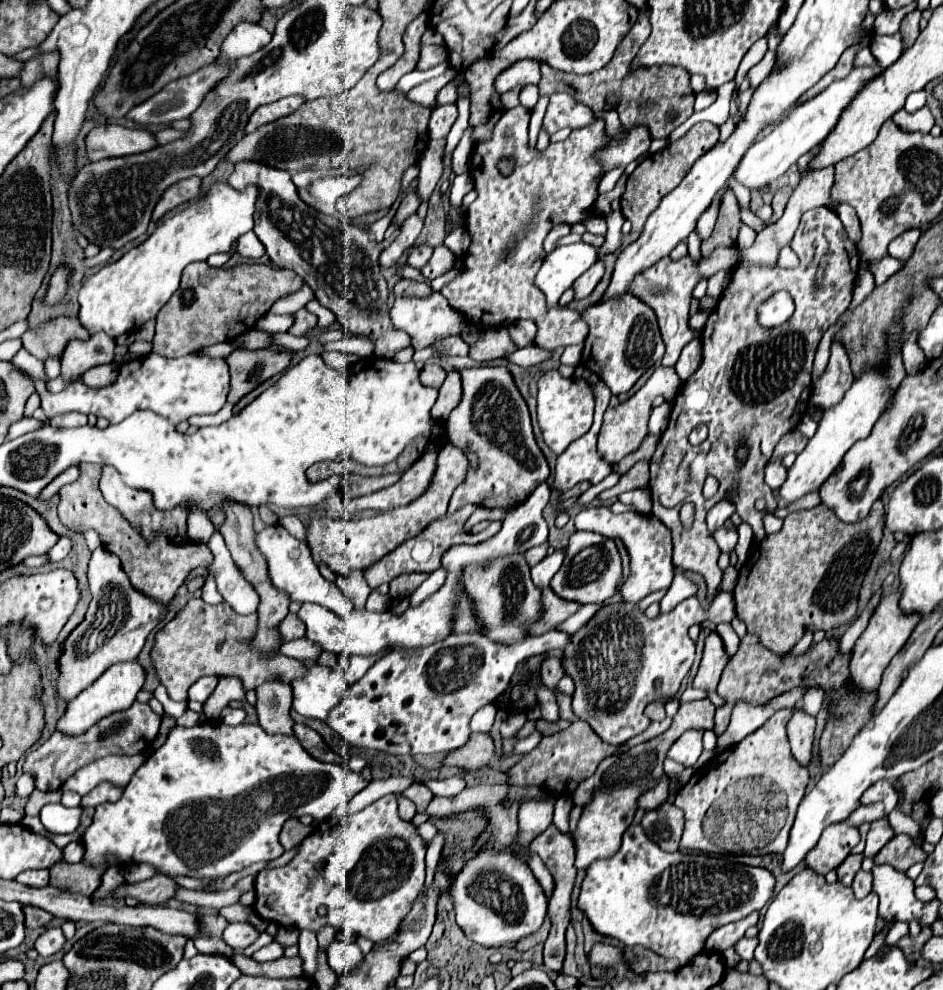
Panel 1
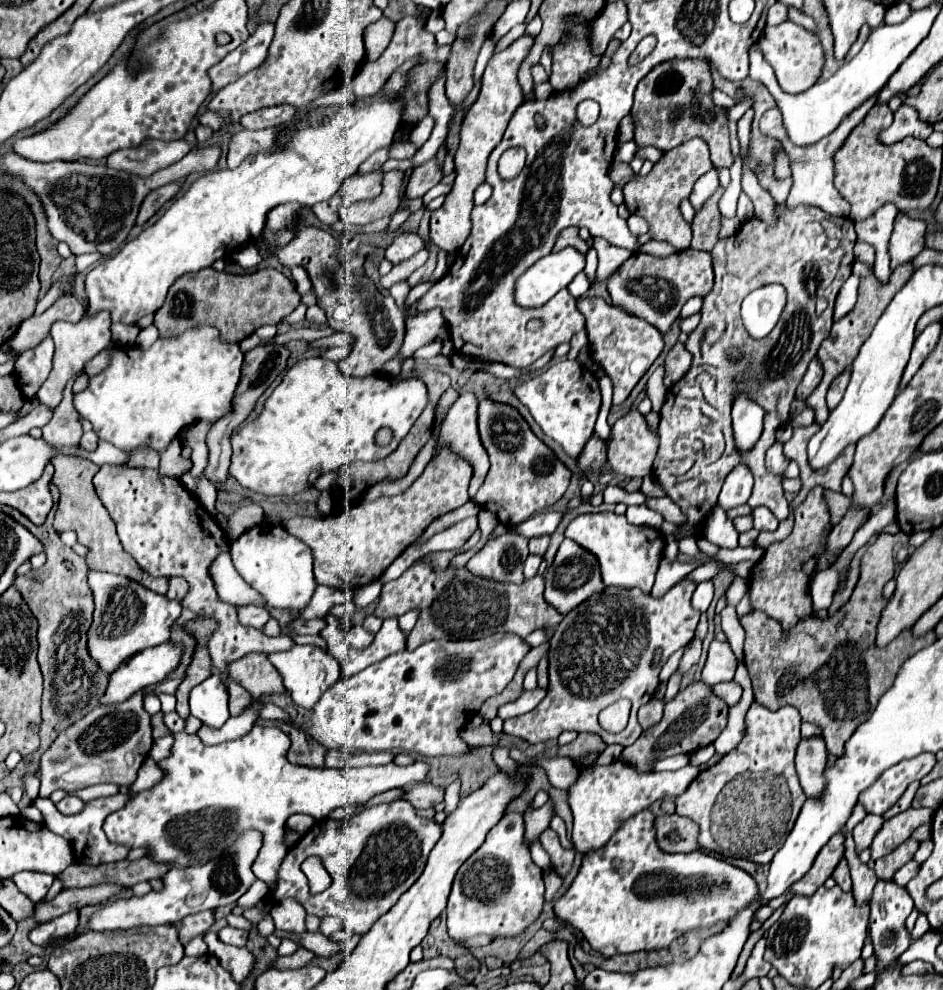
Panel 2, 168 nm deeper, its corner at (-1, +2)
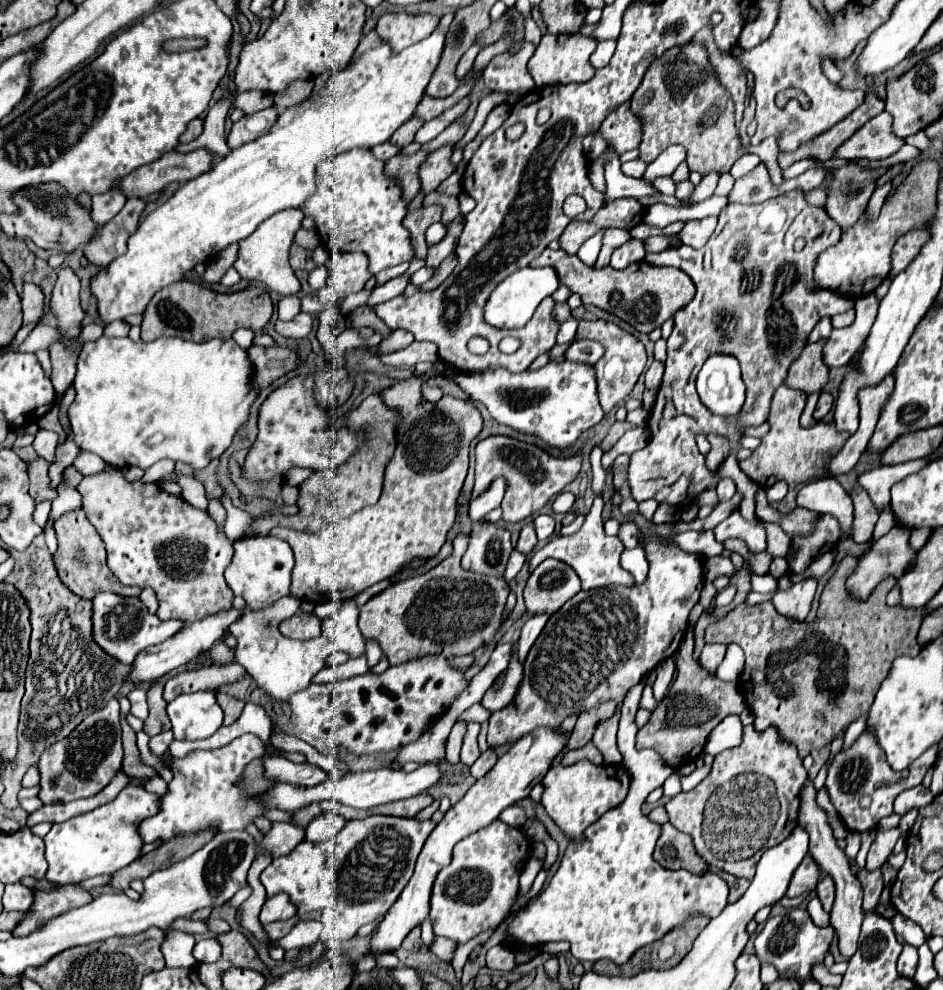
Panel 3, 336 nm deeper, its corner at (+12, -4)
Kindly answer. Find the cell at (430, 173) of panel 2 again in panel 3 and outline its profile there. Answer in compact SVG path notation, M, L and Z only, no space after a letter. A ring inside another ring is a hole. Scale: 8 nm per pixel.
M443 145L437 151L433 151L427 157L427 161L421 165L419 177L425 195L429 191L435 191L455 171L455 165L451 163L451 153L453 153L453 145Z

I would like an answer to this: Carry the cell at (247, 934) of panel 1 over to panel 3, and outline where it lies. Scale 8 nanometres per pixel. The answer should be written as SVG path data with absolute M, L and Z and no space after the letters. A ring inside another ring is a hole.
M209 937L209 939L203 939L199 943L195 943L193 947L193 957L199 961L199 963L215 963L221 955L221 947L217 943L217 939Z

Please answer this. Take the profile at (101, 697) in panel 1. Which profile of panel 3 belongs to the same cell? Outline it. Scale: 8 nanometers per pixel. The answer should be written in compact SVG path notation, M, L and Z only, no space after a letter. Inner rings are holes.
M231 607L231 609L227 609L227 611L219 611L219 613L211 615L211 617L203 617L201 621L187 623L187 625L185 625L177 635L173 635L171 639L163 641L161 645L153 645L153 647L141 651L141 653L137 655L137 659L135 659L135 663L133 663L133 669L131 669L131 673L129 673L129 679L131 679L133 683L153 681L153 679L157 679L157 677L161 677L161 675L165 675L165 673L169 673L169 671L181 667L181 665L189 663L189 661L195 659L197 655L209 651L211 645L217 643L217 641L227 633L229 625L235 623L241 615L243 615L243 611Z

